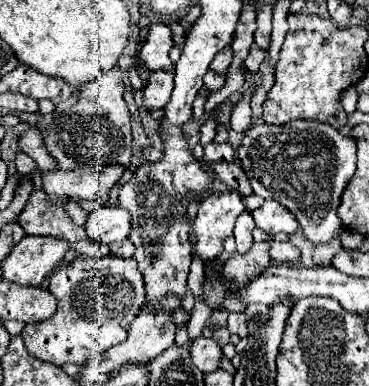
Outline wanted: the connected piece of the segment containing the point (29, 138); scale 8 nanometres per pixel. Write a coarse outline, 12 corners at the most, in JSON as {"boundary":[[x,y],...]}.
{"boundary":[[36,128],[22,132],[18,146],[42,172],[56,168]]}

